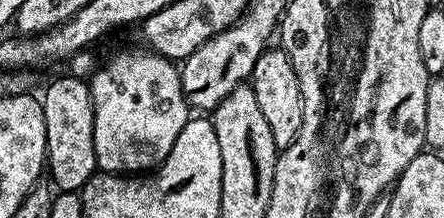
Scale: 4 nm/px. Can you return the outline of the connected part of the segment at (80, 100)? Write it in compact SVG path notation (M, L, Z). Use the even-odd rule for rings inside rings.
M63 73L40 95L46 130L46 167L53 186L58 191L81 192L82 186L98 171L94 148L94 106L90 84L77 75Z

